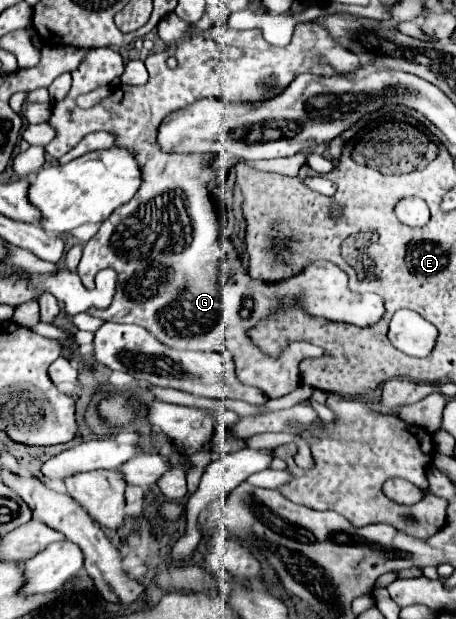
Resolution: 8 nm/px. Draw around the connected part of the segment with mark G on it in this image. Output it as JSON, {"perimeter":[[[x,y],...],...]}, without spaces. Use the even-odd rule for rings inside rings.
{"perimeter":[[[318,23],[296,25],[292,41],[286,47],[274,47],[274,45],[266,43],[260,29],[248,29],[248,31],[226,29],[226,33],[220,35],[220,39],[224,39],[220,43],[238,47],[242,51],[240,59],[228,59],[220,53],[214,31],[216,29],[208,29],[204,33],[194,35],[190,41],[180,43],[174,51],[174,57],[178,59],[176,69],[170,69],[166,65],[168,53],[150,55],[146,59],[146,69],[150,73],[150,79],[146,85],[140,85],[140,87],[118,85],[110,93],[110,97],[106,97],[94,109],[80,109],[80,107],[76,107],[76,95],[88,93],[102,85],[112,85],[112,81],[116,77],[120,77],[124,71],[124,61],[118,51],[108,49],[108,47],[90,49],[88,57],[82,61],[82,65],[76,71],[72,71],[70,93],[66,95],[66,99],[58,101],[52,109],[50,125],[56,129],[58,135],[52,143],[46,145],[46,153],[50,157],[58,159],[64,153],[68,153],[78,141],[81,141],[86,133],[110,131],[110,133],[120,135],[116,141],[116,147],[124,145],[124,147],[134,149],[136,157],[140,161],[140,167],[144,169],[144,185],[140,187],[136,197],[132,197],[132,201],[128,201],[126,205],[118,207],[108,217],[108,221],[104,221],[100,225],[100,231],[96,233],[96,237],[90,239],[84,247],[84,255],[78,265],[78,275],[86,289],[94,287],[94,275],[100,269],[112,267],[118,273],[118,289],[116,289],[116,297],[114,297],[112,305],[108,309],[90,309],[88,313],[102,321],[136,323],[136,325],[148,329],[160,343],[166,343],[174,349],[192,349],[192,351],[228,349],[234,357],[236,375],[240,377],[240,381],[244,381],[244,385],[258,387],[269,398],[276,399],[281,395],[289,394],[290,390],[295,390],[299,386],[298,366],[304,358],[316,358],[324,354],[321,347],[304,341],[291,343],[284,349],[282,357],[276,357],[276,359],[264,355],[258,347],[254,347],[254,343],[246,337],[246,331],[252,325],[256,325],[256,321],[264,319],[272,311],[278,297],[282,297],[286,293],[300,295],[304,309],[312,311],[312,315],[320,315],[331,321],[344,322],[358,327],[370,327],[376,321],[380,321],[380,317],[384,315],[384,301],[382,301],[382,297],[378,297],[374,293],[364,293],[364,295],[352,293],[348,289],[346,273],[330,261],[314,261],[308,267],[304,267],[304,271],[300,271],[298,275],[294,275],[290,279],[274,281],[274,283],[266,283],[262,279],[252,279],[244,269],[230,269],[224,275],[222,273],[224,257],[220,251],[220,239],[222,239],[226,223],[224,223],[224,213],[218,209],[218,205],[212,197],[212,189],[210,189],[210,183],[218,177],[218,173],[214,171],[214,165],[212,165],[214,155],[212,153],[164,153],[156,143],[156,135],[158,135],[160,121],[168,113],[182,109],[186,105],[192,105],[198,99],[216,97],[216,99],[224,99],[226,103],[258,103],[258,101],[278,97],[300,73],[312,73],[312,75],[320,75],[320,77],[330,77],[336,73],[350,73],[360,67],[360,59],[354,53],[350,53],[348,49],[344,49],[342,45],[336,45],[336,41],[332,41],[324,33],[324,29],[320,29]]]}

